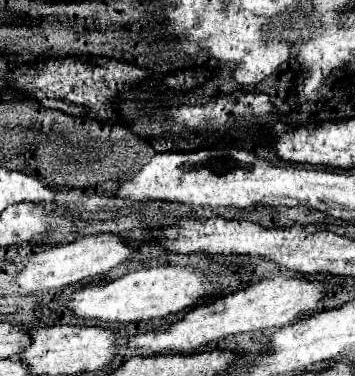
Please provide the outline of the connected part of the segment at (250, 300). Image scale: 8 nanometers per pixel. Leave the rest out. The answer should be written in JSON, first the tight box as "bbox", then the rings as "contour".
{"bbox":[128,274,326,356],"contour":[[[278,274],[278,276],[266,278],[262,282],[248,286],[246,290],[238,290],[234,294],[216,298],[212,302],[198,304],[192,310],[188,310],[182,320],[178,320],[166,328],[158,328],[158,330],[146,332],[146,334],[132,336],[128,340],[128,346],[140,348],[146,356],[160,354],[160,352],[170,352],[170,354],[192,352],[208,342],[218,340],[220,336],[250,332],[250,330],[282,328],[292,322],[298,322],[306,314],[314,312],[324,296],[326,296],[326,286],[322,280],[306,280],[306,278]]]}

